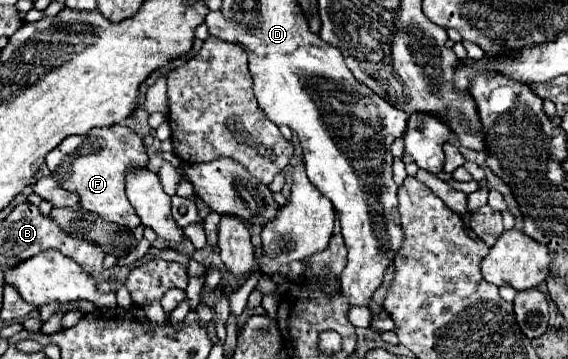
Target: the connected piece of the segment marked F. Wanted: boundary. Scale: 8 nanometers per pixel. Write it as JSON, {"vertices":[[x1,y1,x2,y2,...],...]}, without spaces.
{"vertices":[[112,125,112,127,96,127,84,137,70,135,60,143,60,147,48,153,46,165,56,183,60,183,60,187,80,197,80,205,86,211,98,215,104,221,118,223,128,229,140,225,140,219,126,197,126,171,128,167,136,169,146,167,148,153,142,139,132,129]]}

